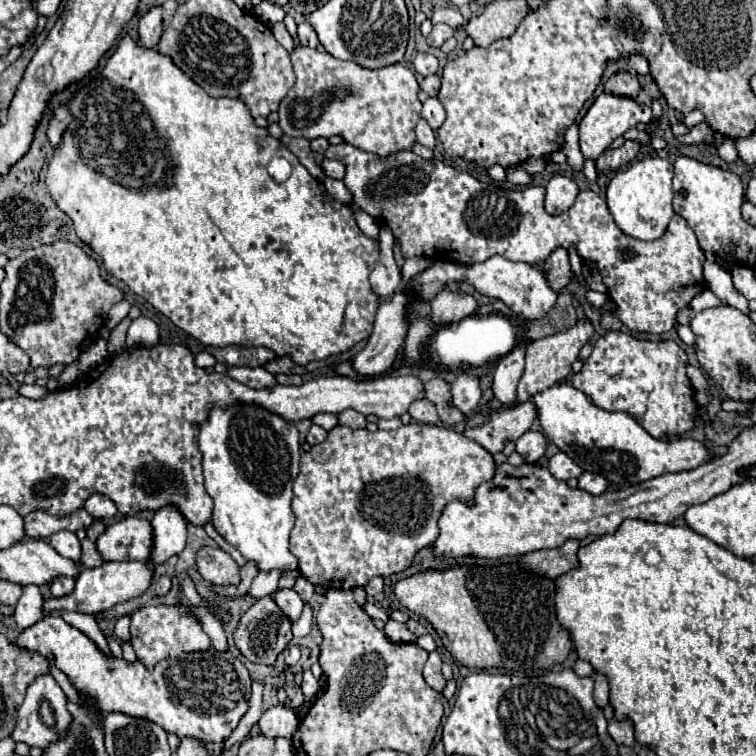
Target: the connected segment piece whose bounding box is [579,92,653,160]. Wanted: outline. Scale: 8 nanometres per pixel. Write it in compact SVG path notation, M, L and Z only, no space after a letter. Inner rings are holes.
M603 92L603 94L599 94L595 98L595 102L591 104L591 108L583 116L583 120L579 122L579 144L581 144L581 152L583 152L585 158L597 160L597 156L601 156L601 152L605 152L609 148L609 144L617 136L621 136L629 128L635 128L639 122L649 124L651 120L653 120L653 114L651 114L649 106L639 104L635 98L615 96L615 94Z

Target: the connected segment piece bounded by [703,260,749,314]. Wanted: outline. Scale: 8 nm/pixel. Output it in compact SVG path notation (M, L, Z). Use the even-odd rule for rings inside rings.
M705 260L703 264L703 274L705 274L705 284L707 288L721 300L727 300L729 306L733 308L739 308L741 312L747 312L749 314L749 308L747 308L747 300L735 290L733 286L733 280L731 280L731 274L719 266L717 262L713 260Z

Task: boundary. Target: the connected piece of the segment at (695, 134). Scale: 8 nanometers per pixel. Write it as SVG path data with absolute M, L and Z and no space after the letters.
M701 122L693 126L689 134L679 136L679 142L681 144L715 144L715 132L705 122Z

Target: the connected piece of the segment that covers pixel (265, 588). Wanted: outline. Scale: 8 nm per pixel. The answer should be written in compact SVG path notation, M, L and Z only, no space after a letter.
M273 570L273 572L259 572L247 592L249 598L263 598L263 596L269 596L275 588L277 588L277 582L279 582L279 572Z

